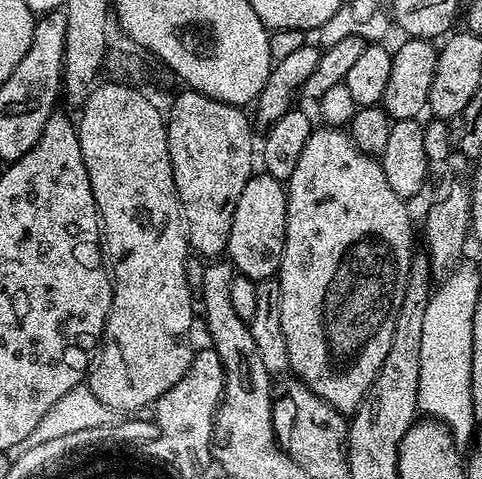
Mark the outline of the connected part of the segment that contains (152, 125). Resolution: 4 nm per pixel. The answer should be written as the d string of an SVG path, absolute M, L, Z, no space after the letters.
M107 82L101 83L92 93L90 98L85 102L83 108L78 112L78 131L80 134L80 145L82 146L82 158L86 162L86 174L90 174L90 186L92 187L92 193L94 194L94 202L96 203L96 210L100 213L100 223L102 225L102 248L106 253L106 264L110 269L110 275L112 278L112 305L110 306L110 314L108 320L104 323L104 338L102 341L102 347L98 352L98 359L95 361L94 367L91 369L90 375L87 377L86 385L93 392L95 398L98 398L99 402L106 402L106 406L110 406L118 414L136 414L139 408L155 405L158 397L162 394L166 394L166 390L170 390L170 386L174 386L174 382L178 382L178 378L182 378L182 374L186 374L186 370L190 366L194 355L194 347L188 341L188 331L192 328L192 296L194 300L194 292L188 289L188 256L190 257L190 245L188 242L188 229L184 226L184 215L180 213L180 200L176 196L176 187L174 186L174 174L172 173L172 163L170 162L170 150L168 149L168 125L165 117L162 115L161 109L157 108L152 103L151 99L141 89L127 88L121 84L109 84Z

